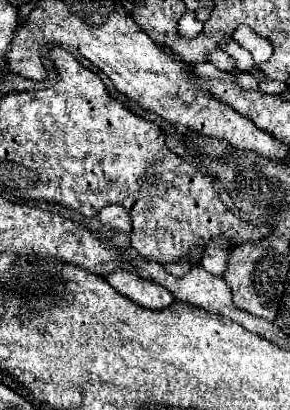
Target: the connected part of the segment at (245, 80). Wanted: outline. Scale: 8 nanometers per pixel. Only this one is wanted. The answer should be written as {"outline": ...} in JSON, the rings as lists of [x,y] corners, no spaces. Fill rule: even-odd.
{"outline":[[[237,67],[233,69],[235,73],[237,73],[237,83],[239,83],[239,87],[243,87],[243,89],[247,89],[247,91],[251,91],[251,89],[257,89],[259,85],[257,85],[257,81],[249,75],[249,71],[239,71]]]}

